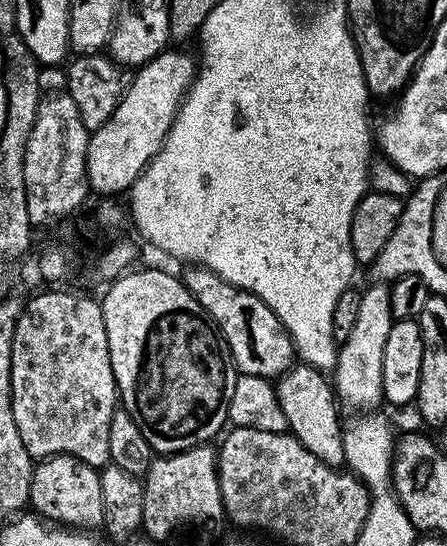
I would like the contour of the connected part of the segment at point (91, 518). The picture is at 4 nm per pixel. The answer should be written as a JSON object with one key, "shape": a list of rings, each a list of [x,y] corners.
{"shape":[[[57,454],[48,460],[39,461],[32,469],[28,499],[31,507],[45,521],[67,526],[72,530],[96,530],[104,522],[99,471],[73,456]]]}

